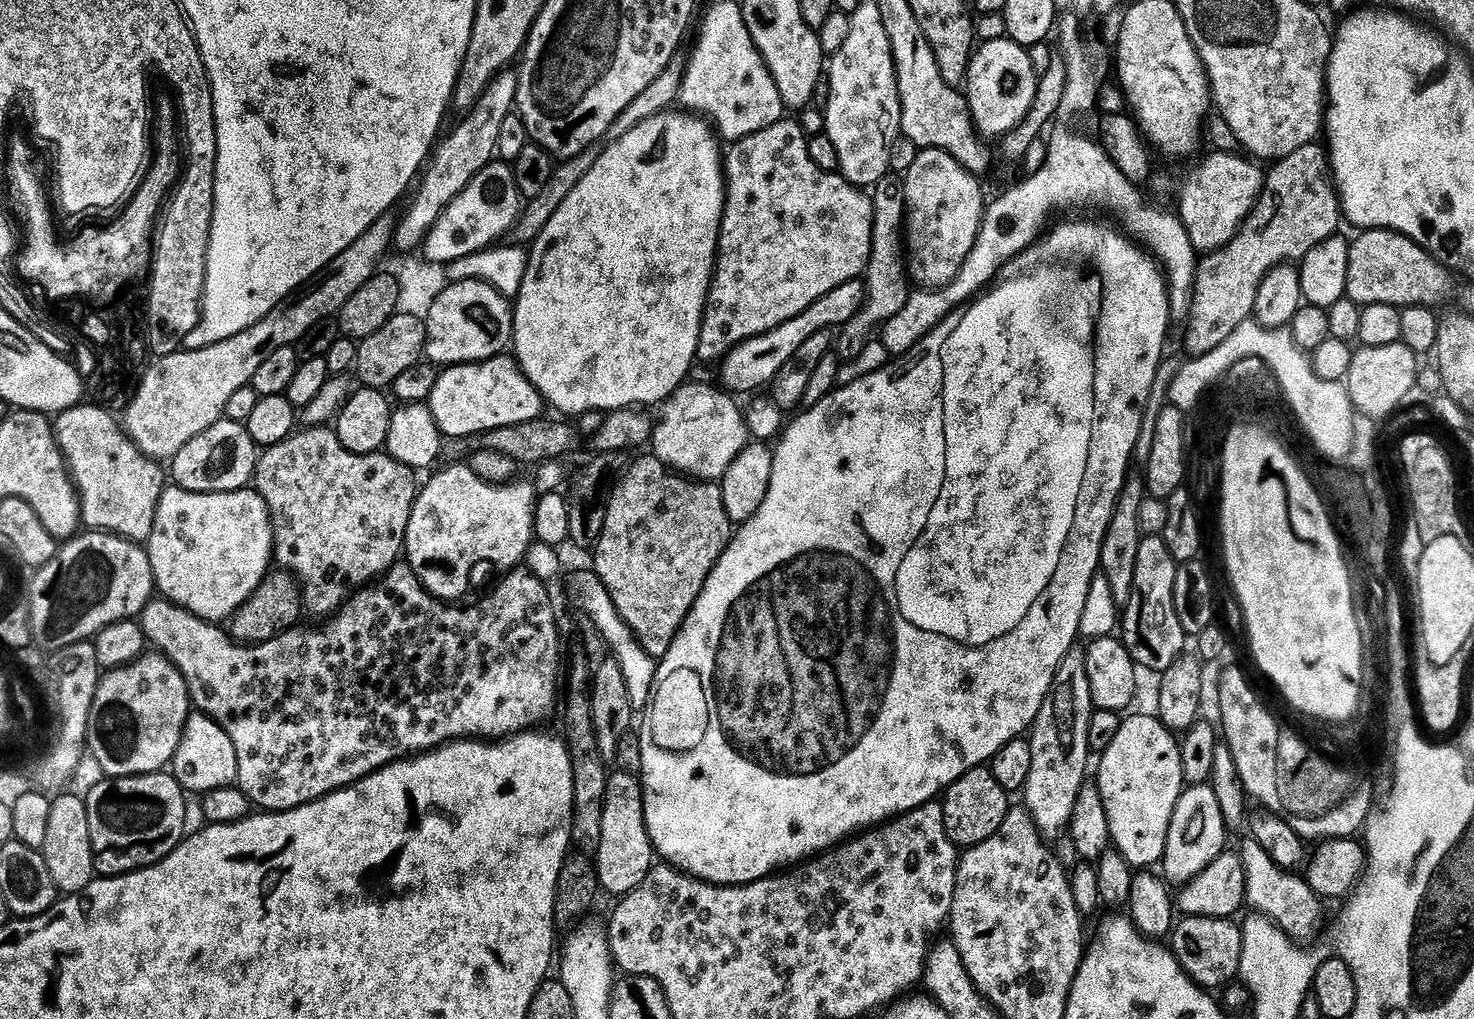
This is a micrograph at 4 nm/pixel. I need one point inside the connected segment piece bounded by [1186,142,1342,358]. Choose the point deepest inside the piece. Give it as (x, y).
(1299, 208)

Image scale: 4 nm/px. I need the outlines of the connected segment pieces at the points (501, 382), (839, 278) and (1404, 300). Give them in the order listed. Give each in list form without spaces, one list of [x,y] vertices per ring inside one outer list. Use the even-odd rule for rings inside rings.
[[[511,355],[492,356],[477,364],[454,364],[439,373],[426,407],[436,419],[441,433],[448,436],[475,438],[481,432],[493,432],[502,426],[541,419],[545,401],[540,392],[521,372]]]
[[[782,118],[777,124],[763,128],[744,140],[737,140],[726,152],[726,199],[724,202],[724,219],[720,222],[720,242],[718,255],[714,265],[714,275],[708,294],[708,302],[704,310],[704,323],[700,325],[699,359],[716,360],[728,355],[733,348],[751,336],[765,336],[770,330],[790,322],[795,316],[800,316],[814,302],[818,302],[830,290],[842,286],[846,282],[865,275],[868,259],[871,258],[873,201],[863,196],[859,187],[853,186],[836,172],[824,172],[814,163],[808,153],[809,137],[789,118]]]
[[[1383,228],[1364,230],[1357,236],[1348,250],[1347,299],[1359,306],[1389,304],[1401,310],[1413,306],[1435,309],[1436,304],[1446,303],[1455,294],[1457,277],[1410,238]]]

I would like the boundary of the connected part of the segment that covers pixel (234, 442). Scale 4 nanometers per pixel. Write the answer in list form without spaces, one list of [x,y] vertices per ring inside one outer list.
[[[221,418],[172,457],[170,467],[171,479],[172,476],[176,479],[173,480],[175,487],[185,488],[187,492],[236,492],[251,485],[257,475],[258,446],[243,423]]]

